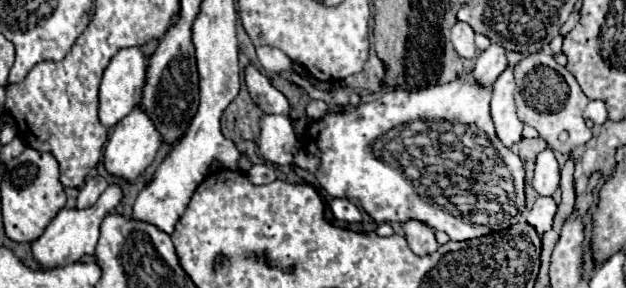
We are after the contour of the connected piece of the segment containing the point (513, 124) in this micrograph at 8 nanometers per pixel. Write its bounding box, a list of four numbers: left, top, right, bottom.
[492,65,524,147]

